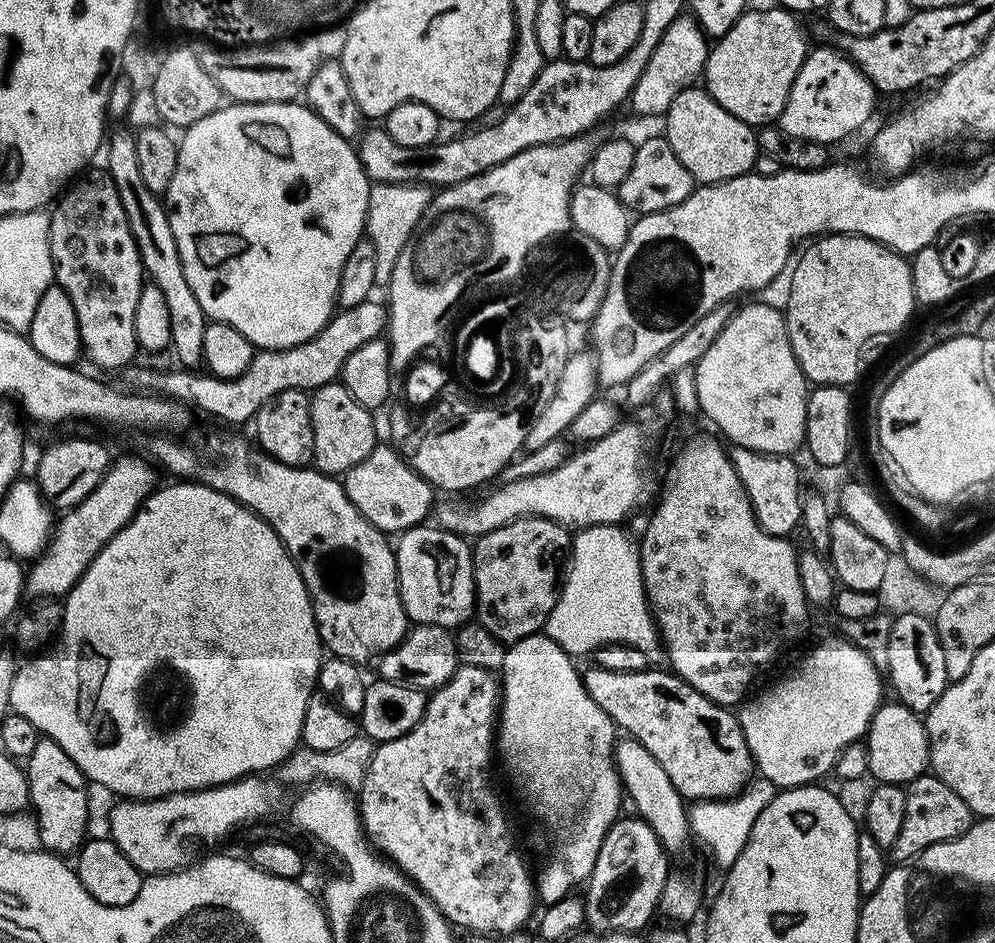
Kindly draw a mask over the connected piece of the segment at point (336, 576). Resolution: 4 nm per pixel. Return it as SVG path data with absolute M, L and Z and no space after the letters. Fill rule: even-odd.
M152 434L148 441L144 444L142 449L143 455L147 457L153 465L165 468L169 472L169 477L183 478L185 481L200 481L207 486L219 492L225 492L228 496L232 496L245 508L255 512L256 515L261 516L270 527L275 530L276 536L284 543L284 549L288 552L288 556L296 564L298 574L302 578L302 582L308 591L308 597L312 603L312 613L316 619L316 629L320 635L321 645L331 655L341 656L347 660L353 660L359 666L366 665L367 660L375 661L377 658L384 655L392 648L397 648L402 642L402 638L410 627L410 621L406 610L402 606L402 598L400 597L400 587L398 586L398 578L396 577L396 554L393 545L390 543L389 537L383 532L374 527L368 519L362 515L354 506L354 502L350 502L350 498L346 494L343 483L335 476L329 476L326 472L321 472L312 466L305 466L303 468L291 468L282 462L278 462L273 456L269 456L267 452L261 450L251 439L248 440L244 436L212 436L205 444L183 444L182 441L176 440L175 435L172 434Z

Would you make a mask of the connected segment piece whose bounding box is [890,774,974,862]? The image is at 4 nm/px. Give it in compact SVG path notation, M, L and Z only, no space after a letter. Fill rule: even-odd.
M925 774L914 778L906 788L906 818L902 822L902 830L898 830L898 838L890 849L890 856L896 862L912 862L930 846L953 840L962 835L974 823L974 813L946 782L942 782L935 774Z

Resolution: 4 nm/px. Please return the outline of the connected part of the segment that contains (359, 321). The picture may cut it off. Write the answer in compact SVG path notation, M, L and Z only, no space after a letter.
M376 298L358 302L358 306L340 308L333 315L324 329L314 338L289 348L270 348L255 353L238 378L219 380L211 374L196 376L192 370L175 370L163 376L156 368L136 368L129 366L119 373L119 383L129 392L146 392L167 396L169 400L178 400L185 406L196 403L208 416L216 420L225 420L228 424L244 424L251 421L258 410L274 394L282 394L282 390L302 388L315 390L324 384L331 384L343 373L346 358L358 350L358 346L366 346L366 342L379 340L385 335L388 326L388 309Z

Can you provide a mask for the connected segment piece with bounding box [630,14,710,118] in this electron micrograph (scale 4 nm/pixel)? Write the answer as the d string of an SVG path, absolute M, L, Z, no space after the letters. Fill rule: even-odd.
M682 14L674 18L674 22L670 22L666 29L666 34L662 34L662 42L654 46L654 54L650 54L650 62L646 62L646 70L642 70L642 78L638 78L634 86L630 97L633 110L640 116L663 117L670 102L674 102L674 98L678 98L682 90L693 87L701 79L709 47L709 37L695 16Z

